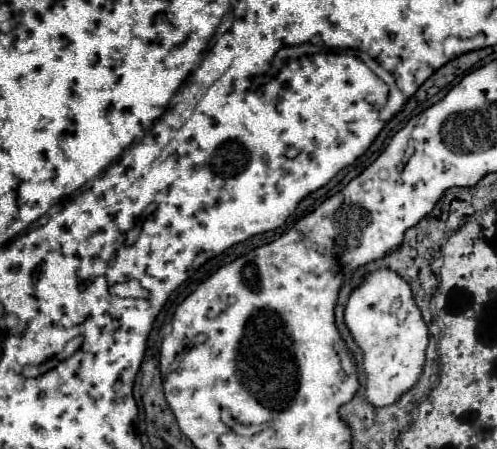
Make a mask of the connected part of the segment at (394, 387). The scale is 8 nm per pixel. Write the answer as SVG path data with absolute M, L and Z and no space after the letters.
M376 269L350 293L344 323L364 353L366 401L372 407L388 407L410 391L422 375L428 347L428 325L414 301L410 283L392 269Z

